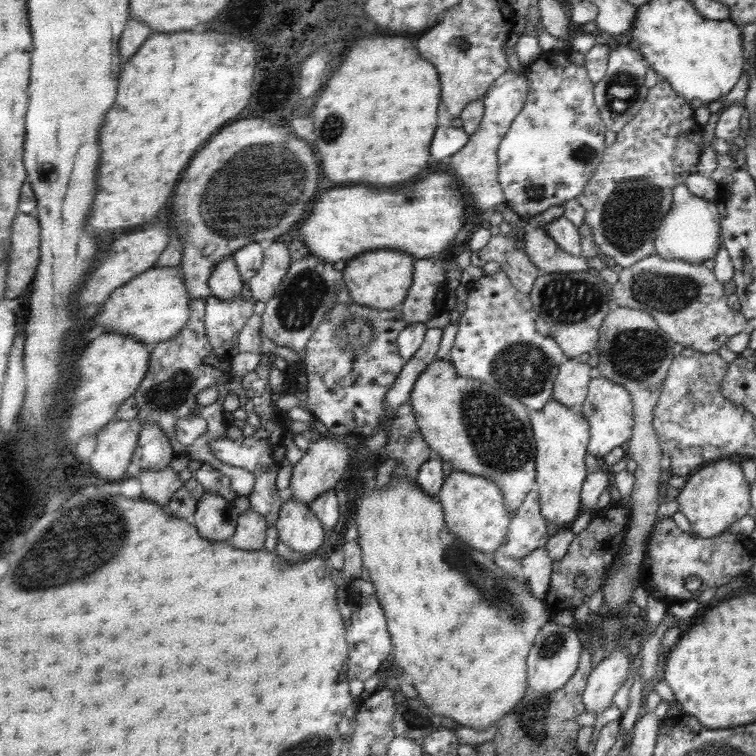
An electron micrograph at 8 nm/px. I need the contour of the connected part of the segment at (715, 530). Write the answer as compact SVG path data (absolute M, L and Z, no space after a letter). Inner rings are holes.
M724 458L698 469L677 492L673 493L679 511L688 518L695 536L712 538L722 534L751 507L751 488L738 460Z

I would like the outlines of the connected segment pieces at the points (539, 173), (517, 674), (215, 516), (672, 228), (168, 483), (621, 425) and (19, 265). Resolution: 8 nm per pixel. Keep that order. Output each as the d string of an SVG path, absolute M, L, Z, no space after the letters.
M543 51L529 64L526 74L530 82L526 105L500 142L498 157L499 182L504 189L506 206L518 217L529 220L553 206L564 206L567 200L574 200L582 194L604 155L607 128L602 123L599 109L595 106L595 84L589 80L582 65L570 61L568 52Z
M392 478L386 488L374 486L371 495L366 495L365 486L366 484L363 484L362 487L358 488L360 497L356 499L358 539L360 539L360 543L362 543L365 551L365 568L370 572L371 581L377 588L378 598L384 605L389 619L389 629L395 646L392 665L402 668L404 672L408 672L414 678L414 686L418 690L420 699L425 706L432 708L436 714L452 718L456 722L456 726L467 726L476 730L494 728L498 720L502 716L506 716L510 710L514 710L527 694L529 689L527 657L541 630L550 622L551 611L548 609L548 605L546 605L547 602L544 599L537 598L531 592L530 586L524 584L523 580L517 580L510 574L508 574L508 580L506 580L507 573L503 568L497 566L493 555L477 550L476 547L470 546L466 540L462 540L460 536L452 534L452 530L448 528L442 502L438 498L430 496L428 492L424 492L424 488L420 484L412 482L410 478Z
M206 492L198 501L194 524L200 534L212 542L229 542L235 536L241 514L234 503L216 492Z
M682 181L673 188L673 206L654 235L655 254L667 261L686 260L690 264L702 265L722 248L720 230L717 201L690 193Z
M172 467L166 470L144 470L138 477L142 480L144 497L160 504L168 514L171 514L172 498L180 488L185 486L179 472L174 471Z
M604 377L591 378L586 400L577 409L587 418L590 442L587 453L602 461L606 454L630 440L634 428L633 402L628 390Z
M21 213L12 237L7 298L21 298L33 285L43 262L43 225L39 217Z

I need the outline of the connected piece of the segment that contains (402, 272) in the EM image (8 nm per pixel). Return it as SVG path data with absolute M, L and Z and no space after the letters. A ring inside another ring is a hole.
M377 249L360 254L349 260L344 269L347 288L352 300L376 310L394 310L400 308L410 289L414 286L416 260L406 252L394 249Z

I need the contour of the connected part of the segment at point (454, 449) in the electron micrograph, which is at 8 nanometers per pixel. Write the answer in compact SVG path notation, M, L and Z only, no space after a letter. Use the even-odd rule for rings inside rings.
M450 359L430 364L411 398L418 425L436 454L451 462L455 470L492 479L503 490L508 508L517 511L536 480L530 408L488 382L464 377Z

